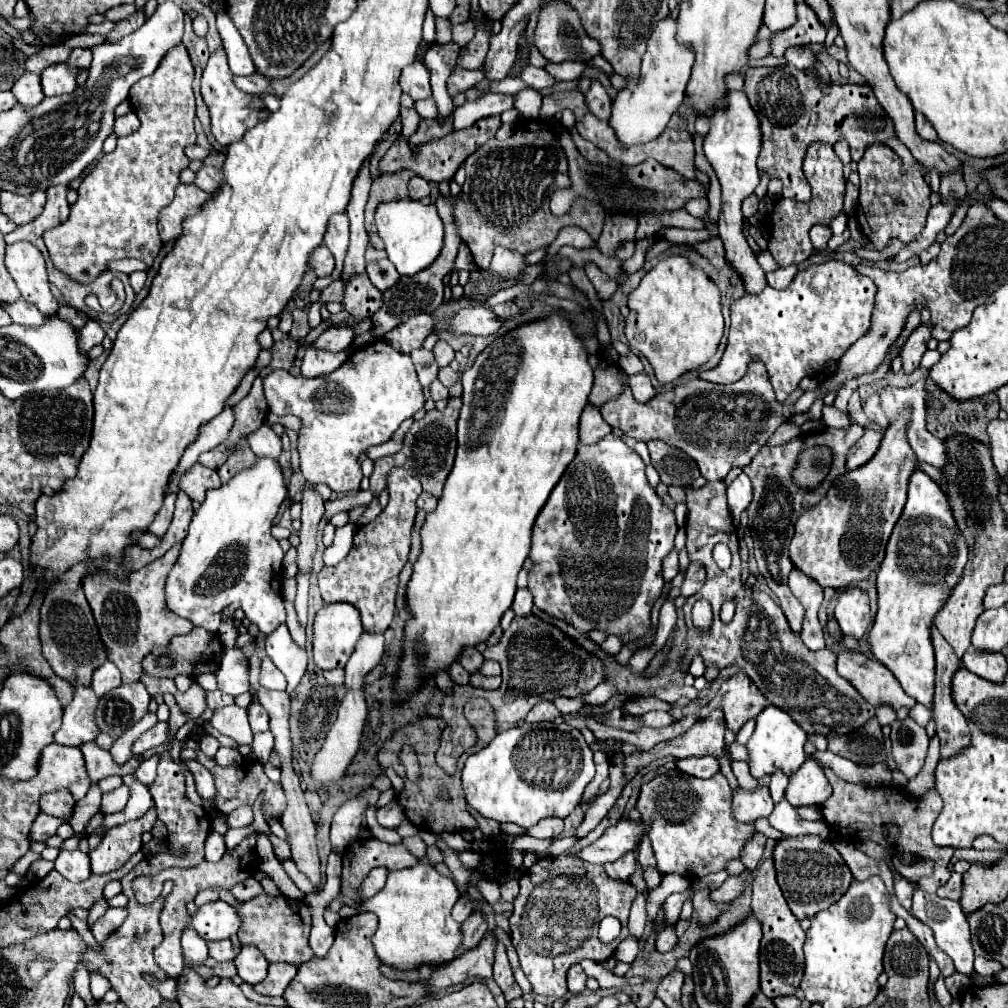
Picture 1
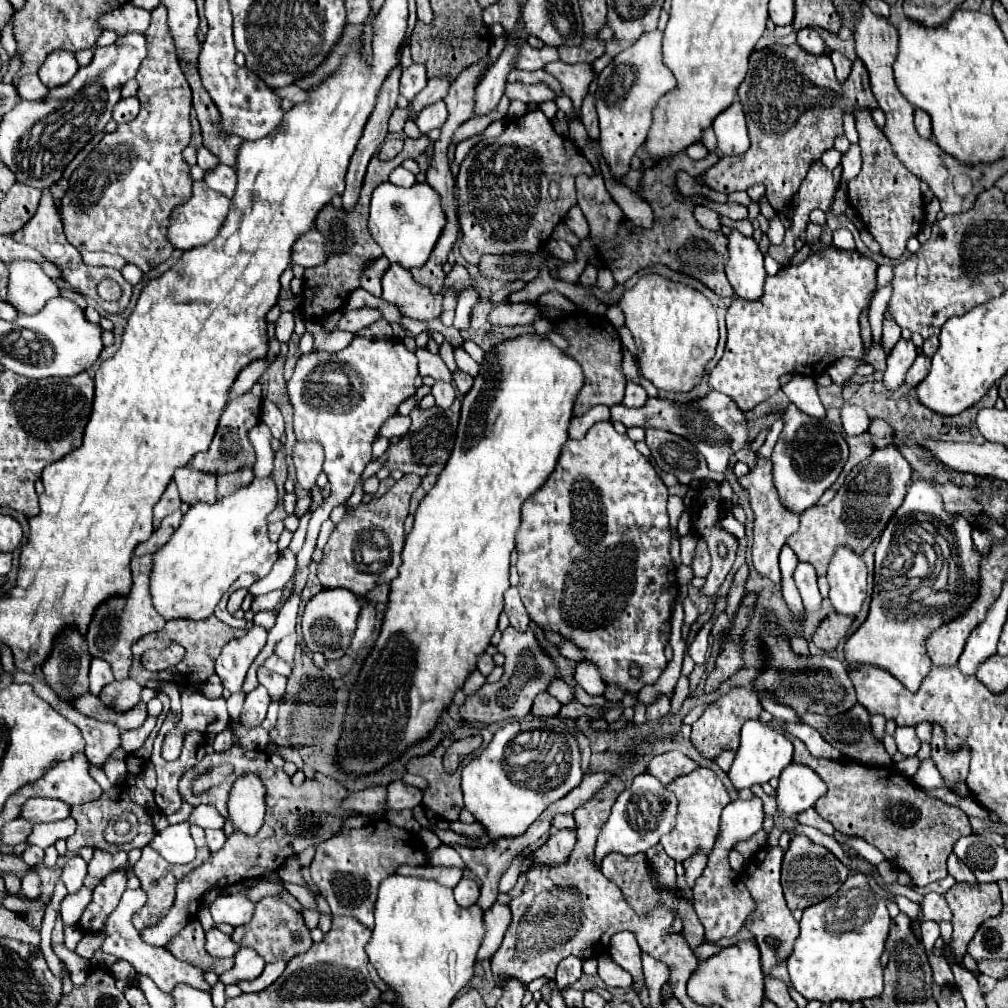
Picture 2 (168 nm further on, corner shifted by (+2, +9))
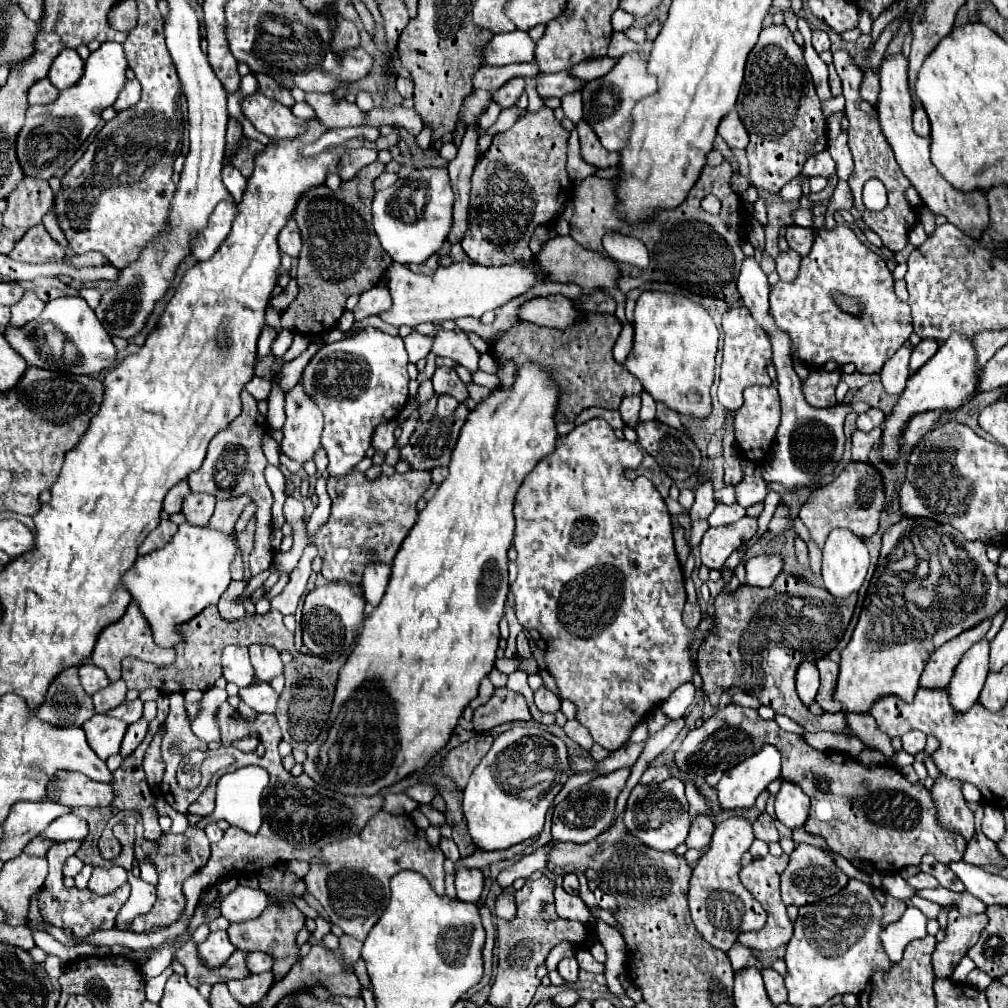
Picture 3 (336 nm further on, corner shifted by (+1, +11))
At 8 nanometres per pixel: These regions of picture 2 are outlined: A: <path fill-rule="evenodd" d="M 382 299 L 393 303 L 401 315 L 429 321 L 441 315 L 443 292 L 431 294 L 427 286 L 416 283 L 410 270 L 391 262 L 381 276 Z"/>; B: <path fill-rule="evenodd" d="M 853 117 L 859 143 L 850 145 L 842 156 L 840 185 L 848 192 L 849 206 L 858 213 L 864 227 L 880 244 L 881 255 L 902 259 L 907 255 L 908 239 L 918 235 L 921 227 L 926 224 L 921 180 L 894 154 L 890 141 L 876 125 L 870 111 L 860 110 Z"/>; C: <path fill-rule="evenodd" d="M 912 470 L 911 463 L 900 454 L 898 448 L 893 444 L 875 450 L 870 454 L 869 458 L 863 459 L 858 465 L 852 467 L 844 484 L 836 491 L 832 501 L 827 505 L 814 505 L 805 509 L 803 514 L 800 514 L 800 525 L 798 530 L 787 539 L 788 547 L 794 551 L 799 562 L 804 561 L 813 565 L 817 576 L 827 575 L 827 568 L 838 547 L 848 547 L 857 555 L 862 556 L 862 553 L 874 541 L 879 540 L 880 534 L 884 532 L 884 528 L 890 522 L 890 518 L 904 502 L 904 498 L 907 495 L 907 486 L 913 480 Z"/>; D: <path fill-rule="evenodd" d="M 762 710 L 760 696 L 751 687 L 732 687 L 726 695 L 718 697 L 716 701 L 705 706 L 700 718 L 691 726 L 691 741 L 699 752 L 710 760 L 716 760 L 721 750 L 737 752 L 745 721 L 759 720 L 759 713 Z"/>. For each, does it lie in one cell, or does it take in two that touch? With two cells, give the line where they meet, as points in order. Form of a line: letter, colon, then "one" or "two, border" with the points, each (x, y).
A: one
B: two, border (857, 143), (860, 150), (860, 170), (848, 183), (846, 189)
C: one
D: one

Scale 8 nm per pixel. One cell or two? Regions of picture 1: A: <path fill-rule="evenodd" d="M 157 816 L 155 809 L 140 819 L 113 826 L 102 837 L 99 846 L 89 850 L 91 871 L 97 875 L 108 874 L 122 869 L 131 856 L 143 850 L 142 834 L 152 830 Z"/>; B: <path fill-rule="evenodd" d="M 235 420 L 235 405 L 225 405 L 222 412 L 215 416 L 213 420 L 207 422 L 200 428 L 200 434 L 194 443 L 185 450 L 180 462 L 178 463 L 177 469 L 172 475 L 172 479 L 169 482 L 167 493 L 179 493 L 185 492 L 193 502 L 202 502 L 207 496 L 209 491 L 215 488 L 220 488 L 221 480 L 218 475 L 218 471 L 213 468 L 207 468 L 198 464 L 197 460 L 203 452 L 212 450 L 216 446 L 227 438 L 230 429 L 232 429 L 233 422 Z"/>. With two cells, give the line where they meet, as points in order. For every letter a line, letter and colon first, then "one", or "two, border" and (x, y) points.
A: one
B: two, border (196, 463), (193, 463), (179, 477), (177, 485), (180, 491)

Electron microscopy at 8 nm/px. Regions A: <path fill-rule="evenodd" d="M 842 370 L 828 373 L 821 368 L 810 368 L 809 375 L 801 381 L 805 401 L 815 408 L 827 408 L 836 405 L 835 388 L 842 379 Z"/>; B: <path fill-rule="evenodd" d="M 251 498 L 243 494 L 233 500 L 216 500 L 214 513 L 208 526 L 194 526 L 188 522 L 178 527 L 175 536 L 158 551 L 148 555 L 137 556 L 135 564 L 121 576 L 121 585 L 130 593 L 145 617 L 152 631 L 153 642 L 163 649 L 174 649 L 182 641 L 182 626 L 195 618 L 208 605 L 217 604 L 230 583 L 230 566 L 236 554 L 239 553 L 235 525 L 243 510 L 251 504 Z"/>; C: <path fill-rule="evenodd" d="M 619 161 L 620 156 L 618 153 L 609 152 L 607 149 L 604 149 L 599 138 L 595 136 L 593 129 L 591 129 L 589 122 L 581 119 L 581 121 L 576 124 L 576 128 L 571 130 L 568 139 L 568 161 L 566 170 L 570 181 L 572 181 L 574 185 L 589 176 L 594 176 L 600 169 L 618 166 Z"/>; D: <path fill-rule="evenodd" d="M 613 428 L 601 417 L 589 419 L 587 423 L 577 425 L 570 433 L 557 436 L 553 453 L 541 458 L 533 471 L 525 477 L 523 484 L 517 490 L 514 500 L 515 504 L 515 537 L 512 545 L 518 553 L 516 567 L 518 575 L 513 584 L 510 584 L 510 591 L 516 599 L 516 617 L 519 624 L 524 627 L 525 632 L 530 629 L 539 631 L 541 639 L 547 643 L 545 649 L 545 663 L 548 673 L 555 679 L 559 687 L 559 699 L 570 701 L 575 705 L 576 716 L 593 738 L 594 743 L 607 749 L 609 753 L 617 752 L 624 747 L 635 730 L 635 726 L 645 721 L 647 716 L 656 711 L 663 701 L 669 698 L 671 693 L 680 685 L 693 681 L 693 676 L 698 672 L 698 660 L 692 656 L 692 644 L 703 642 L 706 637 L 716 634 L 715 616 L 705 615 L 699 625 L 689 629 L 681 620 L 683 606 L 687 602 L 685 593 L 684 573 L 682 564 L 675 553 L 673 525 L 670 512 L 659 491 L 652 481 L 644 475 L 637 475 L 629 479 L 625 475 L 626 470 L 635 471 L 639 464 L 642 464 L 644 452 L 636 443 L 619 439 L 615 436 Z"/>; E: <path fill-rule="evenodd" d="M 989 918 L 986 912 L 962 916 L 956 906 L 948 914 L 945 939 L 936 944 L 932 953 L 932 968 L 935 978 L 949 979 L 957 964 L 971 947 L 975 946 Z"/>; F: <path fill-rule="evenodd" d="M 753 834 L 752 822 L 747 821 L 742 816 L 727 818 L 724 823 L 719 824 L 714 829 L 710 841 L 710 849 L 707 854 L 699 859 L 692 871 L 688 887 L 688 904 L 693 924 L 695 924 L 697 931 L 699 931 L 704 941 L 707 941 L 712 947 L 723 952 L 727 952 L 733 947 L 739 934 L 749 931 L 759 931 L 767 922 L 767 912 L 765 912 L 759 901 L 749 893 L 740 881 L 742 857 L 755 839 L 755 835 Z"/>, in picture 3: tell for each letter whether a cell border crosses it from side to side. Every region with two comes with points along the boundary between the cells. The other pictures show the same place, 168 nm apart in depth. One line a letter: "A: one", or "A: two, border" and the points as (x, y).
A: one
B: two, border (207, 526), (228, 535), (234, 535)
C: two, border (576, 129), (580, 156), (598, 169)
D: one
E: one
F: one

